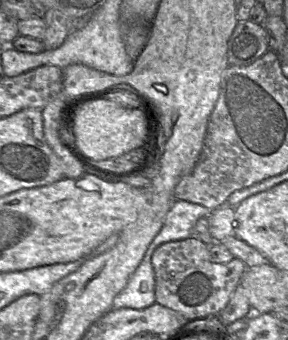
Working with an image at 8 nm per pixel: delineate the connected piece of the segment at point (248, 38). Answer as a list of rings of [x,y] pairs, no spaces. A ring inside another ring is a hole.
[[[238,21],[227,44],[229,66],[246,66],[269,50],[268,35],[261,24]]]

